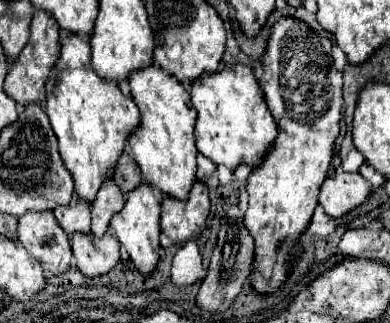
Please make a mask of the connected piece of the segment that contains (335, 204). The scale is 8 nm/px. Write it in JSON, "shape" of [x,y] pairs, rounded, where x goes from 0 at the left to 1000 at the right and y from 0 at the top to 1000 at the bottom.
{"shape":[[[851,533],[821,582],[821,638],[841,669],[867,675],[923,638],[949,588],[949,563],[918,533]]]}

